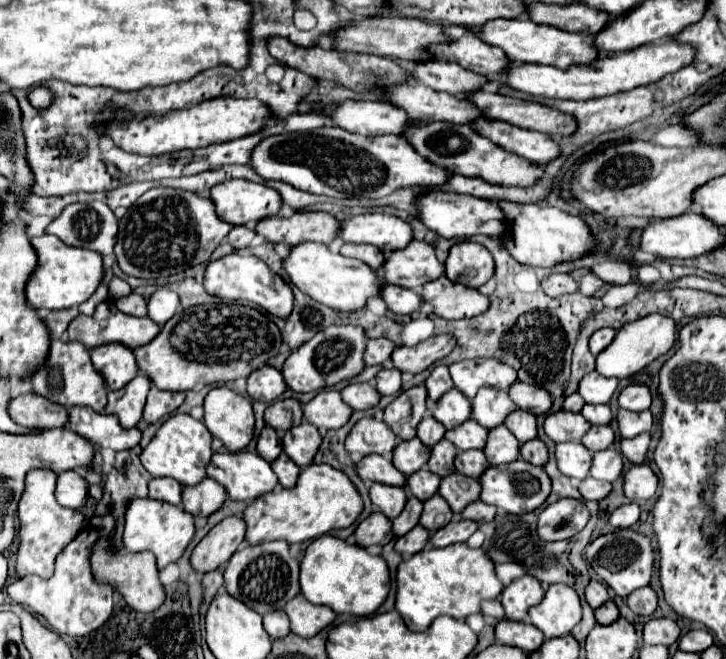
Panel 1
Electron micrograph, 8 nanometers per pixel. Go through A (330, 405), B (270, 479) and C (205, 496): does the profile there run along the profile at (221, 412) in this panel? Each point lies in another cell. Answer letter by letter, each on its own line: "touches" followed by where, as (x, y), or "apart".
A: apart
B: touches (234, 451)
C: apart

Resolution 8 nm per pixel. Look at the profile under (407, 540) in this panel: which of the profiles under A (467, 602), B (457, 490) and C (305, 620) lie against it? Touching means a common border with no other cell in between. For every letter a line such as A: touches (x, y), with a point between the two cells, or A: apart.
A: touches (418, 552)
B: apart
C: apart

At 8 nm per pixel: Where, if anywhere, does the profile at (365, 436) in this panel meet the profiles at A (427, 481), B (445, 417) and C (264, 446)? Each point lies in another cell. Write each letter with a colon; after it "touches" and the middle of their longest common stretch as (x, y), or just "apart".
A: apart
B: apart
C: apart

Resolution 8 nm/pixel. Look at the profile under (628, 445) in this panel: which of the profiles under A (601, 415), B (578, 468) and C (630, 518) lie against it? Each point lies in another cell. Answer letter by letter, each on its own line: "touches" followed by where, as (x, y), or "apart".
A: apart
B: apart
C: apart

